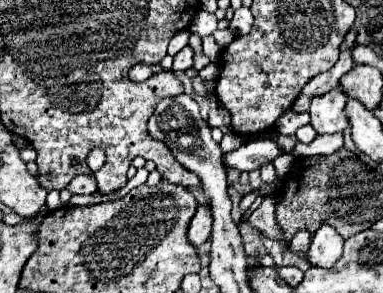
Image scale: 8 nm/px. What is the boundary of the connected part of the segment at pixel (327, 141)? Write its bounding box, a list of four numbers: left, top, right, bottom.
[297,133,342,156]

